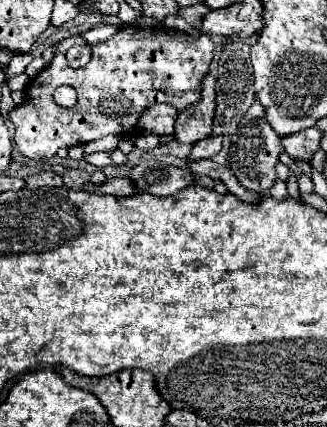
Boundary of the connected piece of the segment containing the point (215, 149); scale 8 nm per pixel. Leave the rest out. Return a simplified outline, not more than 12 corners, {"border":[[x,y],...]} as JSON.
{"border":[[220,136],[192,146],[188,160],[198,162],[220,152]]}

